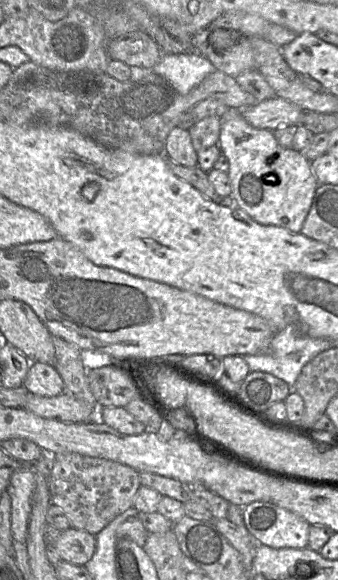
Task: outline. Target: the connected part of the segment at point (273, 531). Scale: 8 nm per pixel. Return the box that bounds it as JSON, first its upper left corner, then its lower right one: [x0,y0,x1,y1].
[243,501,310,548]

